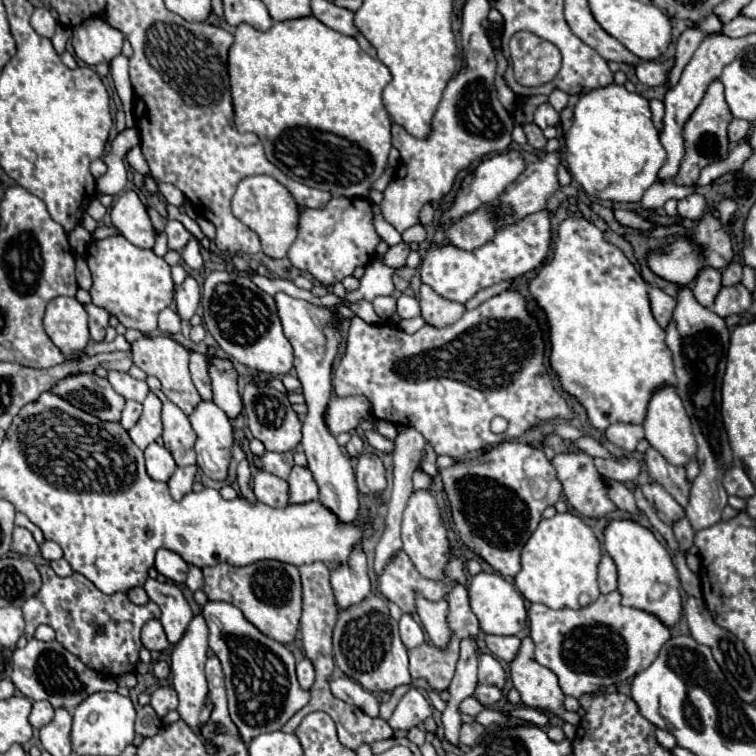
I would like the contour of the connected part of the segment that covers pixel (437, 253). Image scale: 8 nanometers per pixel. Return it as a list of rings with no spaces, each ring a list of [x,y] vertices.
[[[545,210],[535,212],[533,216],[525,216],[525,220],[517,220],[517,224],[501,224],[495,232],[495,238],[475,250],[461,250],[453,246],[449,238],[445,238],[441,244],[433,244],[433,248],[427,250],[427,256],[421,262],[421,280],[443,298],[465,304],[487,286],[541,268],[549,254],[551,236],[553,226],[549,220],[549,212]]]

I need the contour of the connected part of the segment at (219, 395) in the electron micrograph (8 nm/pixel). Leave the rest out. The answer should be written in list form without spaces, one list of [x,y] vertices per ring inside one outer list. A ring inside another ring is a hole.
[[[209,350],[209,374],[211,374],[211,386],[213,386],[213,402],[229,416],[235,418],[243,410],[241,396],[237,394],[237,374],[233,370],[233,364],[229,360],[223,360],[215,356],[213,350]]]

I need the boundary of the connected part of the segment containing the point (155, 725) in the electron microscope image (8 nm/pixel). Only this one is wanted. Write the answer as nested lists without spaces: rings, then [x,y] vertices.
[[[147,704],[147,706],[141,706],[137,710],[137,720],[135,720],[135,732],[141,734],[143,738],[147,736],[153,736],[157,730],[161,728],[161,720],[157,716],[157,712],[153,712],[153,708]]]

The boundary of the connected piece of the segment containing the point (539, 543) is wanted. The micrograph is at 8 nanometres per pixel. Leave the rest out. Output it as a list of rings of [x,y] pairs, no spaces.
[[[555,514],[551,520],[541,520],[537,530],[531,534],[529,542],[525,544],[521,552],[521,572],[515,576],[517,590],[529,600],[539,602],[549,608],[579,608],[579,594],[589,594],[591,600],[595,600],[601,592],[597,586],[597,568],[601,562],[601,546],[595,538],[593,530],[575,514]]]

